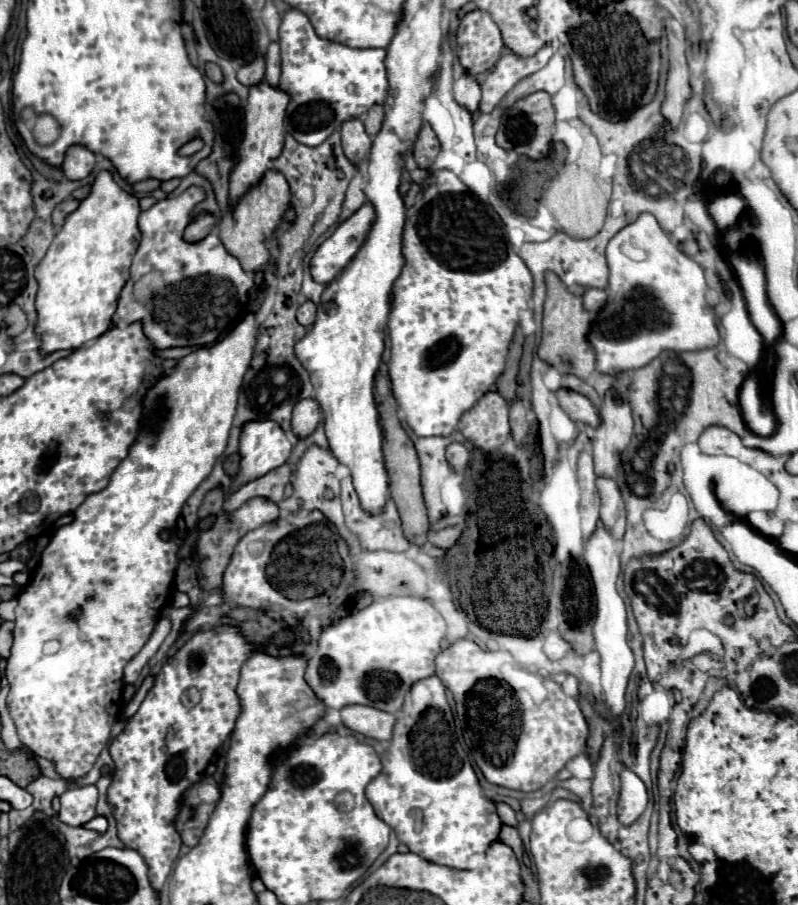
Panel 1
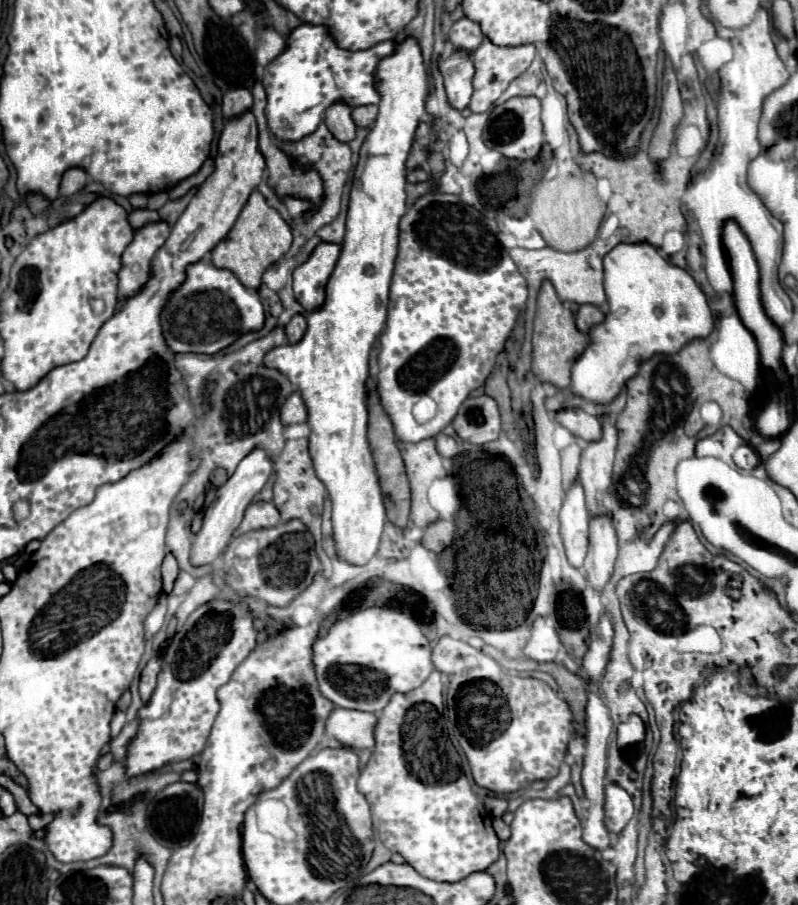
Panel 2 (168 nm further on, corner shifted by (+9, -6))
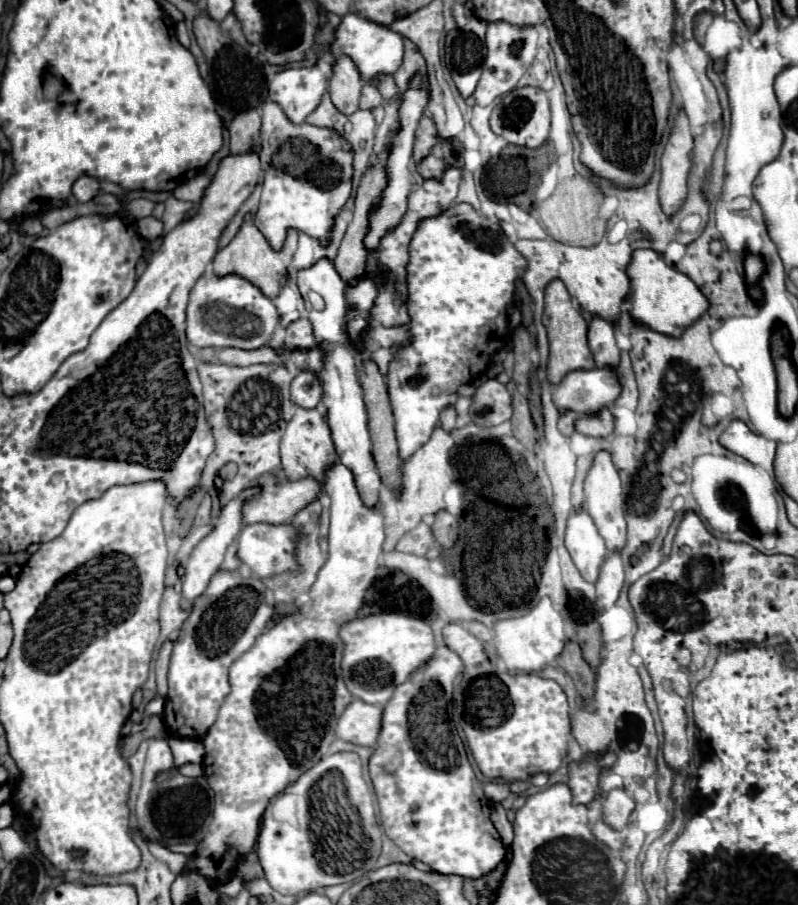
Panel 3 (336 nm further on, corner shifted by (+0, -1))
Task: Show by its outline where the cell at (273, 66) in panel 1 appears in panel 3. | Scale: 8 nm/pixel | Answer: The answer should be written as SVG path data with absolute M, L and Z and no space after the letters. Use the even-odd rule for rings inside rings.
M267 101L263 103L259 157L265 181L253 221L269 245L279 251L285 243L287 231L295 229L327 247L333 221L347 203L353 187L353 147L349 141L345 141L335 129L321 129L307 123L293 125L277 103Z

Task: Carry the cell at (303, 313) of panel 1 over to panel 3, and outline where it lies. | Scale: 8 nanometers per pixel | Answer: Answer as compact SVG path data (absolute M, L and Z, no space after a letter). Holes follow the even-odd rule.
M297 319L287 327L287 335L285 335L285 351L293 351L293 349L313 349L315 339L313 339L313 329L311 323L307 319Z

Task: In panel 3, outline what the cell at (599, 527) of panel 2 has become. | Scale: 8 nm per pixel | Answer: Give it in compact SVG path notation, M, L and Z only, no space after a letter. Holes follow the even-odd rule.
M611 553L605 559L595 587L597 587L597 607L601 611L611 609L615 601L619 599L619 593L623 587L623 563L621 563L619 553Z

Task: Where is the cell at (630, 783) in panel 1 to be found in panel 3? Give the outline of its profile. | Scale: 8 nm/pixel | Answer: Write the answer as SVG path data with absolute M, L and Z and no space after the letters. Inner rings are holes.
M613 789L609 791L609 797L605 795L603 799L601 819L613 829L623 829L633 809L635 809L635 801L631 799L631 795L625 789Z

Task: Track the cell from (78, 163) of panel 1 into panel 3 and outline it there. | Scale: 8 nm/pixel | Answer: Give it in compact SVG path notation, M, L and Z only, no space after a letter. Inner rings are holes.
M79 177L73 185L73 195L79 203L85 203L85 201L91 201L95 195L99 193L99 181L93 179L93 177Z

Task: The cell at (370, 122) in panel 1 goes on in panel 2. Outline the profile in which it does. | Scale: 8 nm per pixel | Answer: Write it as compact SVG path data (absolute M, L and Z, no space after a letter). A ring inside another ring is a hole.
M358 106L352 110L352 118L358 128L370 126L376 120L376 114L378 114L378 106Z

